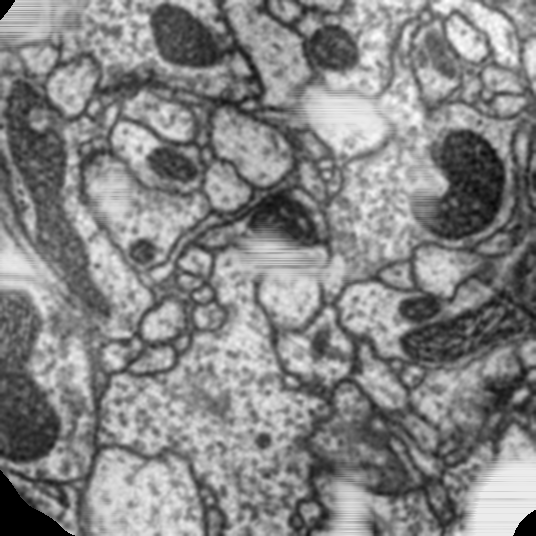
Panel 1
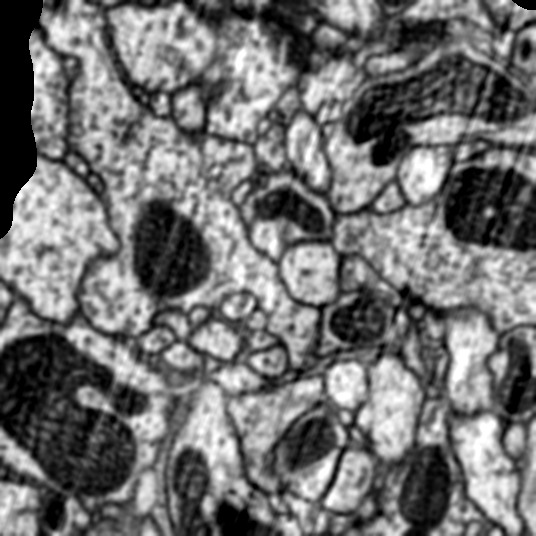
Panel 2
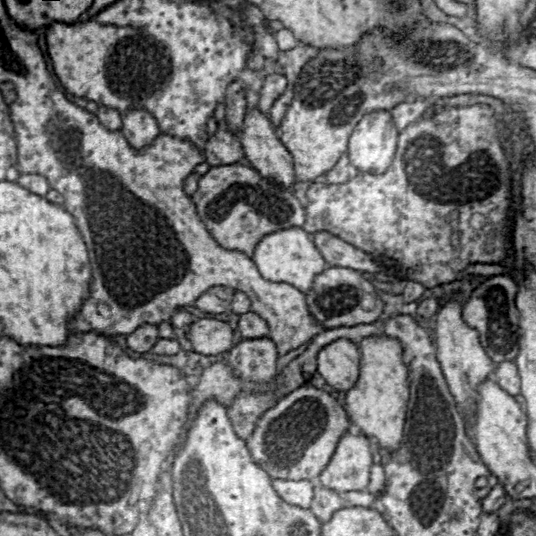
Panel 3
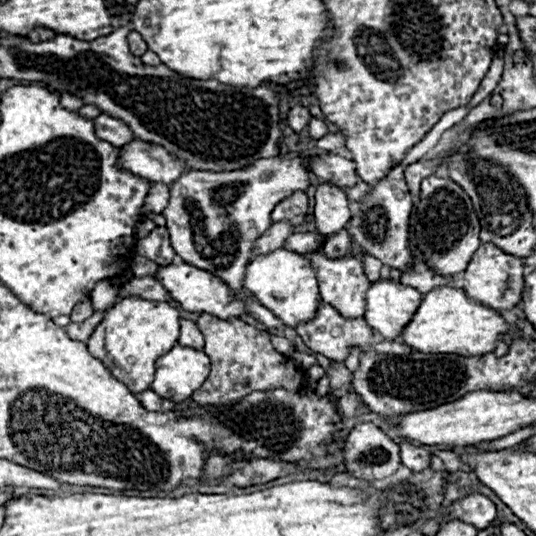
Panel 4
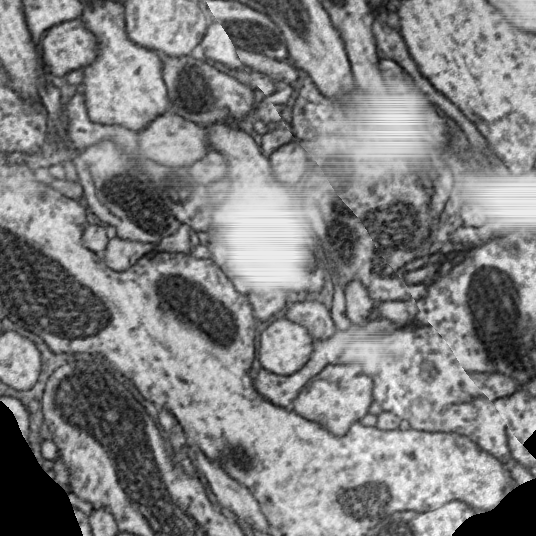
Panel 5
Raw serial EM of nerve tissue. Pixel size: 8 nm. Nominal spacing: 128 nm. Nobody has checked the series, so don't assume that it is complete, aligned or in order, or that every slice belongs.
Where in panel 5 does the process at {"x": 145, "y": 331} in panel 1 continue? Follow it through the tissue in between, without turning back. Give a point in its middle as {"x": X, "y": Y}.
{"x": 288, "y": 164}

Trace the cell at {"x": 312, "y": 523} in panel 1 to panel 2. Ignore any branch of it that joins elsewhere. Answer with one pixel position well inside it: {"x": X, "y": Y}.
{"x": 162, "y": 106}

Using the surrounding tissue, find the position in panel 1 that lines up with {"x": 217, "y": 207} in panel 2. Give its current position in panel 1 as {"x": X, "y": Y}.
{"x": 266, "y": 393}

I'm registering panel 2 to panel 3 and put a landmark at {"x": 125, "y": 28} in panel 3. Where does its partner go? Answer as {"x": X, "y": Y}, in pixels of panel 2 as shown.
{"x": 192, "y": 29}

